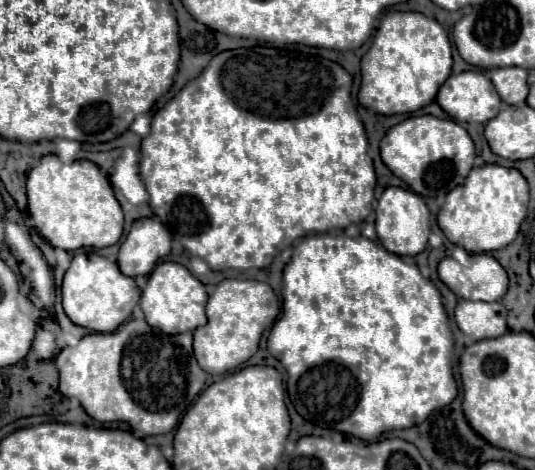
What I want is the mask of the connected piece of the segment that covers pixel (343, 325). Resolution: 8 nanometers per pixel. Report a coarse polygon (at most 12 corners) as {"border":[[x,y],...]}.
{"border":[[308,235],[268,350],[296,412],[372,442],[458,388],[436,286]]}

